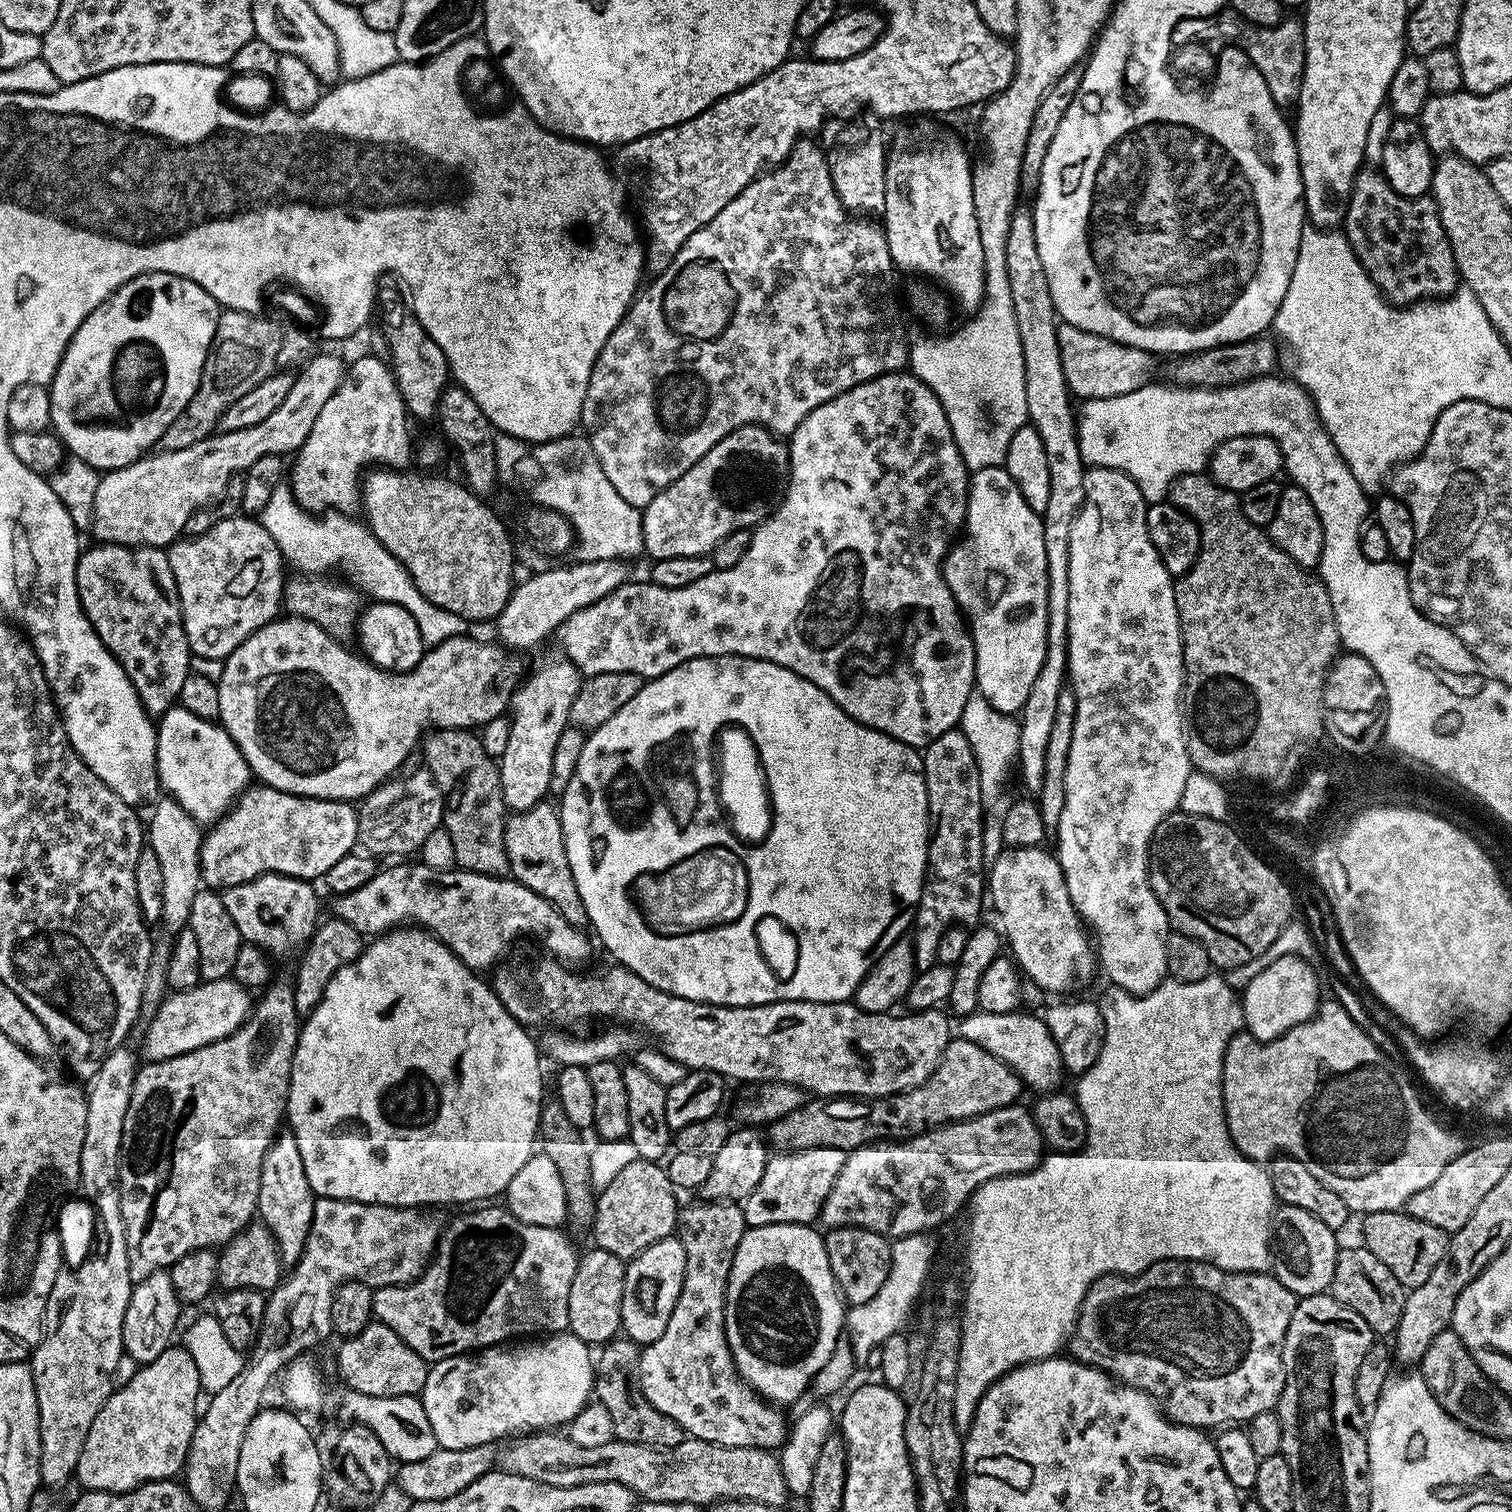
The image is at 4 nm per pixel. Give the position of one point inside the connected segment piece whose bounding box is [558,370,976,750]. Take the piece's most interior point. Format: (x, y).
(844, 583)

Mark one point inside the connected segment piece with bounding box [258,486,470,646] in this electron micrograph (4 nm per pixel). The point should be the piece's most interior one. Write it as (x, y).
(314, 543)

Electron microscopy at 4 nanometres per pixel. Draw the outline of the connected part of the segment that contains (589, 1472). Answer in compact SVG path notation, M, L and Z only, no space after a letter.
M540 1430L535 1434L513 1439L512 1442L513 1444L501 1456L499 1453L499 1471L518 1474L522 1478L542 1482L546 1486L569 1488L570 1486L586 1486L594 1482L616 1482L629 1488L633 1497L650 1504L670 1502L671 1504L711 1506L718 1500L753 1500L762 1502L766 1506L778 1506L783 1509L787 1505L787 1500L790 1500L790 1493L782 1476L777 1453L766 1448L727 1448L691 1438L686 1438L673 1448L657 1448L651 1444L622 1442L615 1438L602 1446L577 1446L576 1443L570 1442L568 1435L560 1430Z

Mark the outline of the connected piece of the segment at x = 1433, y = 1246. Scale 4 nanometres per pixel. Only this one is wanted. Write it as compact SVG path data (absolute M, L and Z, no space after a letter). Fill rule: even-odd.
M1378 1210L1367 1213L1361 1220L1364 1220L1360 1224L1363 1247L1368 1248L1378 1262L1384 1263L1406 1290L1422 1286L1446 1254L1449 1233L1438 1230L1438 1226L1430 1226L1430 1222L1422 1222L1422 1218L1414 1218L1406 1210Z

